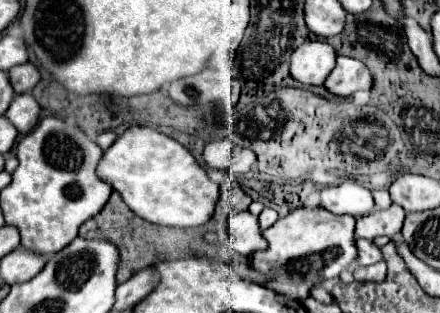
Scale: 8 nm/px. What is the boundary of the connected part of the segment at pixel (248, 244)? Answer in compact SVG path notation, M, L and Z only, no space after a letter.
M240 212L230 218L230 242L232 248L242 256L268 248L258 226L258 218L252 216L250 212Z

